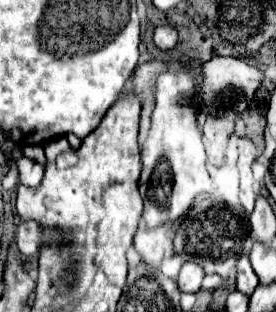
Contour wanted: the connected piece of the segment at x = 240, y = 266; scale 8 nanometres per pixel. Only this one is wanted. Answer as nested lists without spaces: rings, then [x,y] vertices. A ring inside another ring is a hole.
[[[241,256],[237,262],[237,290],[251,294],[257,288],[257,284],[259,284],[259,278],[251,268],[249,256]]]

